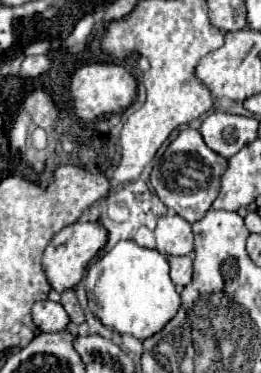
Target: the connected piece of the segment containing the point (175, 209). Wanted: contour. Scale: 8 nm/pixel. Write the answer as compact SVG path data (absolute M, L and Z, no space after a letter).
M186 127L170 143L170 147L166 149L162 157L162 163L154 167L150 181L160 201L172 213L180 215L188 223L196 223L212 207L212 201L216 199L218 189L220 189L220 175L226 171L226 165L228 161L224 157L216 155L212 149L206 147L200 131Z

